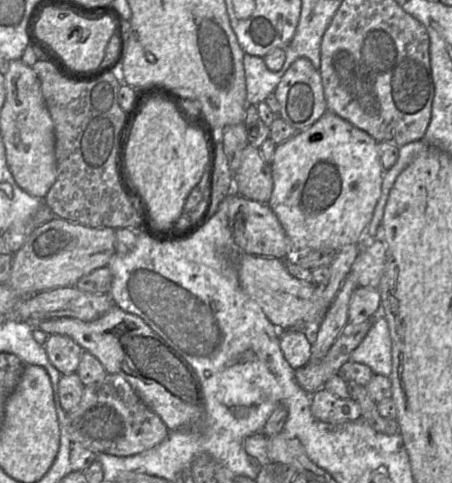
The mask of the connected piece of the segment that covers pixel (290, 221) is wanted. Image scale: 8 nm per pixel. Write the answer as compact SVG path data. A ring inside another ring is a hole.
M326 111L311 127L304 131L297 131L288 140L277 144L273 156L273 161L270 164L273 178L273 191L268 206L277 216L282 225L287 237L292 246L292 254L310 250L332 249L338 251L341 247L352 244L361 243L361 239L367 230L368 224L371 221L375 206L381 194L382 179L384 169L380 162L378 151L378 142L375 141L366 132L353 126L348 121L342 119L338 115Z

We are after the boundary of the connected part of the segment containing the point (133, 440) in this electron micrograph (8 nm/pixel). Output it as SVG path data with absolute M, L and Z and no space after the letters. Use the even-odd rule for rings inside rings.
M106 373L105 376L98 382L95 382L91 385L84 386L84 392L82 399L76 409L68 414L68 433L72 443L81 444L96 453L105 453L114 456L132 456L139 454L143 451L149 450L154 446L161 443L170 432L161 418L153 412L138 396L133 387L119 374L109 374Z

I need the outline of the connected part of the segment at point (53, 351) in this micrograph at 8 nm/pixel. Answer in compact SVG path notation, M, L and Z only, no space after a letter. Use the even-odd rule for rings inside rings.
M51 334L44 348L50 363L61 375L76 373L83 350L73 339L66 335Z

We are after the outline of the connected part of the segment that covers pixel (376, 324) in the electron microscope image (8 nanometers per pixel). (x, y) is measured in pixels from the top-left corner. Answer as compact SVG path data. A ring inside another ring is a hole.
M382 305L372 318L369 331L351 352L349 360L367 365L374 374L388 377L392 370L392 342Z

